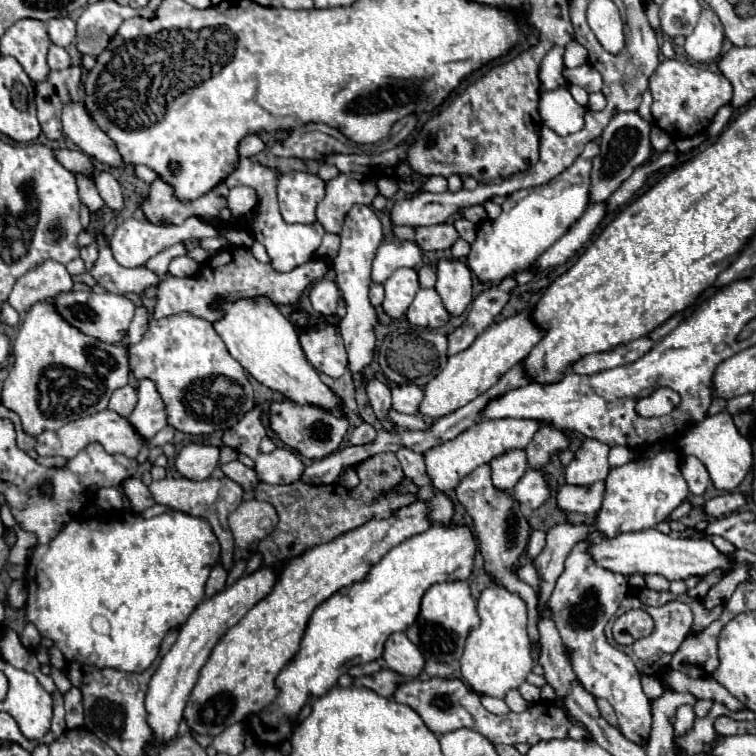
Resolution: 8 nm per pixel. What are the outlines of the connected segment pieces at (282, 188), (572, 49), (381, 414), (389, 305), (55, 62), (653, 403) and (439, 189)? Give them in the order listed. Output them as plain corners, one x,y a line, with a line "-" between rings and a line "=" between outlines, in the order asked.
286,172
278,178
280,214
288,224
316,222
316,204
324,198
324,180
308,172
=
572,40
572,42
566,44
564,66
568,66
568,68
576,68
576,66
586,64
586,60
588,60
588,54
586,54
586,48
584,48
584,46
580,46
576,40
=
372,378
372,380
366,382
366,394
368,394
368,400
370,400
370,404
372,404
378,420
382,422
382,426
384,426
388,432
394,432
394,426
392,426
392,424
388,422
388,418
386,418
388,410
392,408
392,406
390,406
390,388
388,388
386,384
382,384
380,380
=
398,268
386,282
384,282
384,302
382,308
390,318
400,318
406,314
414,294
420,290
418,274
412,268
=
50,44
50,50
48,50
48,64
52,70
64,70
70,66
70,56
64,48
60,46
54,46
=
656,390
650,398
638,400
638,414
642,416
664,416
678,406
680,398
674,390
=
432,176
428,181
424,182
421,191
428,191
432,193
443,193
448,190
447,179
442,176

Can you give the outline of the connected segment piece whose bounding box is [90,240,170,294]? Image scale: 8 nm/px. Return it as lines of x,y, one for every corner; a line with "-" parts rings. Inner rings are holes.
102,240
98,242
98,260
94,264
94,268
90,270
90,274
94,276
94,280
104,286
108,292
114,294
142,294
146,288
150,286
158,286
162,280
170,278
170,274
156,274
144,266
140,268
124,268
120,266
114,256
110,246

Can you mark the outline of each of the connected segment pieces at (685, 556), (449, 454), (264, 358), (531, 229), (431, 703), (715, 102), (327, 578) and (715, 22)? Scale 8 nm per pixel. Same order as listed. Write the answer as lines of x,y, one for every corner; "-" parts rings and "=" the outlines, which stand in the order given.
656,528
634,532
634,534
620,534
618,538
602,538
598,532
590,532
590,554
598,566
608,568
612,572
620,572
624,576
632,574
660,574
672,580
686,580
690,576
708,576
712,570
730,572
734,564
728,560
726,554
718,552
718,548
708,538
672,538
662,534
=
514,418
480,420
478,424
474,424
466,432
462,432
458,438
450,440
450,442
442,442
442,444
430,448
424,454
426,472
428,472
428,476
432,478
432,484
438,490
450,492
474,468
478,468
482,464
488,464
492,458
498,458
498,456
502,456
502,454
506,454
510,450
524,450
538,428
540,428
540,422
530,422
530,420
514,420
=
246,298
246,302
232,302
226,306
226,318
222,318
222,322
214,322
214,330
224,340
228,352
260,384
298,404
314,404
334,414
342,414
340,398
326,384
322,384
316,370
306,362
298,334
268,298
254,298
254,302
250,302
250,298
=
588,142
570,168
544,186
510,194
502,204
502,214
496,220
486,220
478,226
478,234
468,256
468,266
482,282
498,284
502,278
526,270
584,214
590,204
590,170
596,154
598,144
=
430,678
426,682
408,680
398,686
394,700
410,706
434,734
446,734
458,728
470,728
480,732
494,744
518,744
518,742
538,744
540,740
568,738
568,730
572,728
572,722
568,720
566,712
560,706
550,704
550,700
538,700
520,714
516,712
508,712
504,716
490,714
480,704
480,696
466,682
458,678
=
664,60
650,78
650,92
654,96
652,102
652,118
658,128
668,132
670,138
682,140
692,138
708,128
718,108
731,101
733,87
722,74
714,74
710,70
702,70
682,60
=
424,502
404,506
388,520
370,520
356,530
338,536
328,544
314,546
306,554
292,558
280,572
274,590
260,600
236,626
232,626
212,648
208,662
190,694
184,720
190,730
202,736
218,736
234,722
266,708
278,694
274,678
294,658
300,638
314,608
344,586
366,578
370,568
396,544
430,528
=
702,10
702,16
694,32
686,38
684,50
690,60
712,62
720,56
720,46
724,40
724,28
714,10

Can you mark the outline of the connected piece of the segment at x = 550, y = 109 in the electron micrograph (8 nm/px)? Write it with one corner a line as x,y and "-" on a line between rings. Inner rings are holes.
566,88
542,92
540,96
540,116
544,124
560,136
582,130
584,114
586,108
580,106

